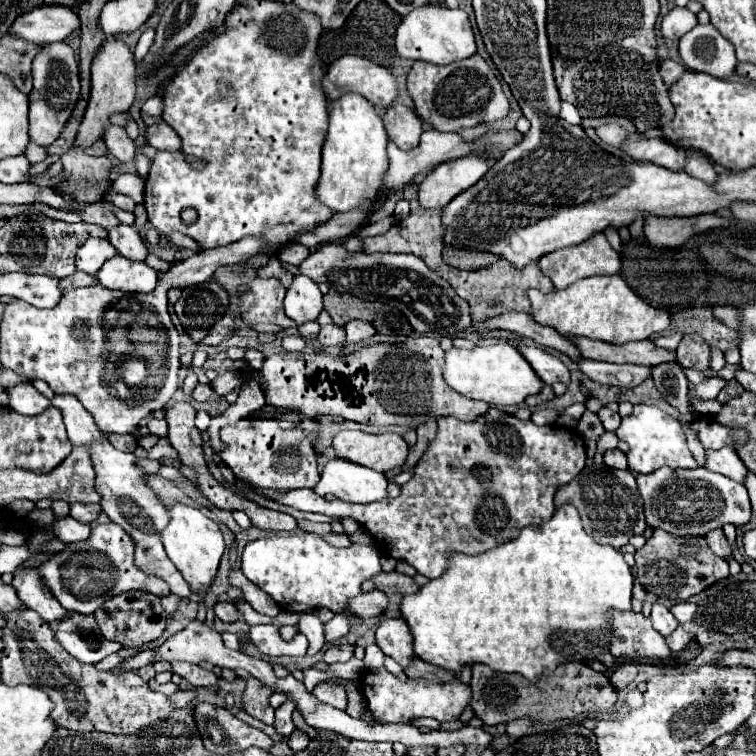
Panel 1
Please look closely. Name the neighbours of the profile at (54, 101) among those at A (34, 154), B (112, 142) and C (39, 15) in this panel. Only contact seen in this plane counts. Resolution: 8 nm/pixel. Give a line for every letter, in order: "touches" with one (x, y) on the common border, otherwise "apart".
A: touches (37, 143)
B: apart
C: touches (53, 41)

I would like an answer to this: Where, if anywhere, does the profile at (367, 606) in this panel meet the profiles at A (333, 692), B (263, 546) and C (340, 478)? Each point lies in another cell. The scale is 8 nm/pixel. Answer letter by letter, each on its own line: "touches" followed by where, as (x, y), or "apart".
A: apart
B: touches (351, 609)
C: apart

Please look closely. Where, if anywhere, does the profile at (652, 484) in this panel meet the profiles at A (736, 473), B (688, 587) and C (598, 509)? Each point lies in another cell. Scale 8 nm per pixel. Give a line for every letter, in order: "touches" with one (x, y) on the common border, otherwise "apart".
A: touches (724, 475)
B: touches (679, 535)
C: touches (641, 498)

